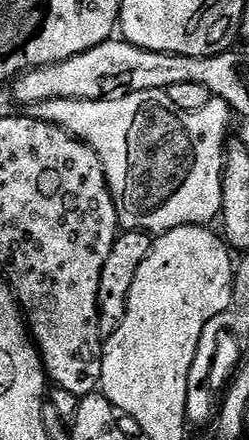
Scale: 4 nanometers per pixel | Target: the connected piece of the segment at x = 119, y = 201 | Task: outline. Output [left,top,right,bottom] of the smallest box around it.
[25,90,233,234]

